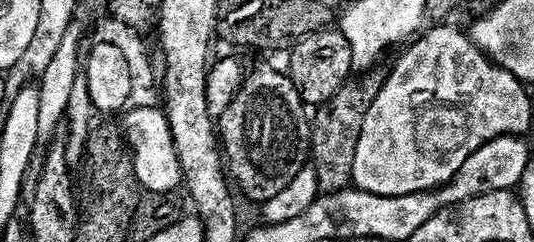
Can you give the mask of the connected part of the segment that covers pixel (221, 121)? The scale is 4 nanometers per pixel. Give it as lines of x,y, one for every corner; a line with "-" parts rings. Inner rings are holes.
249,72
234,103
218,118
218,137
231,180
236,180
241,191
258,203
286,191
294,177
309,164
312,152
309,110
283,72

